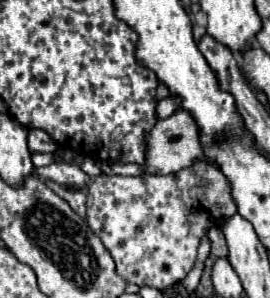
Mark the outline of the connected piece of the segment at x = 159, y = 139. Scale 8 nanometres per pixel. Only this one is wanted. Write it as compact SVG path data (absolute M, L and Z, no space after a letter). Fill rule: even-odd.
M177 109L173 115L169 115L167 119L159 119L157 125L153 127L153 131L147 135L147 157L145 157L145 171L155 175L167 175L167 173L177 173L185 167L191 167L197 161L205 161L213 167L219 167L215 161L211 161L201 145L199 139L199 127L195 123L195 119L191 117L189 111L185 109Z

